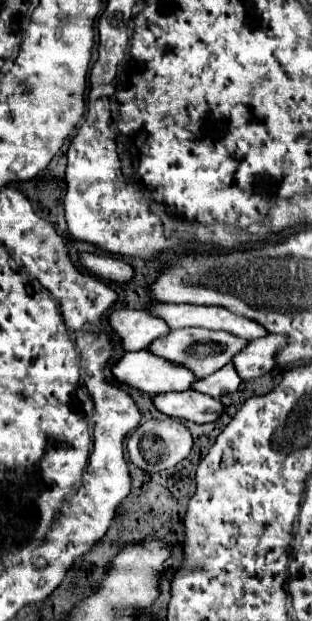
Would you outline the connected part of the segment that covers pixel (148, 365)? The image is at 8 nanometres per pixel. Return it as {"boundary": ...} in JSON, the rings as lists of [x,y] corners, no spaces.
{"boundary":[[[147,349],[125,353],[113,367],[113,377],[119,383],[139,391],[157,395],[169,391],[187,391],[195,375],[183,365],[173,365]]]}

